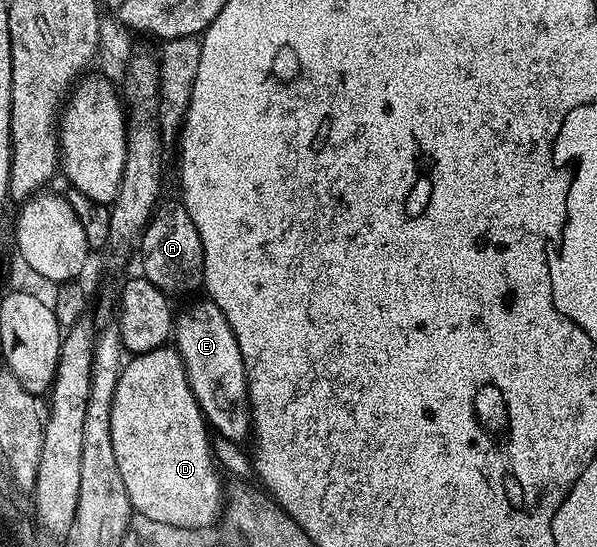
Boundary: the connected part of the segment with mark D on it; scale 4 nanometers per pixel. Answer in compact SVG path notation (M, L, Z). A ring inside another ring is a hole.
M170 345L157 347L143 355L133 356L123 366L118 372L116 393L112 397L111 425L116 466L120 469L120 477L124 477L124 489L130 498L131 508L138 515L172 526L204 526L219 518L224 503L222 475L211 451L212 435L207 419L189 387L178 350Z

